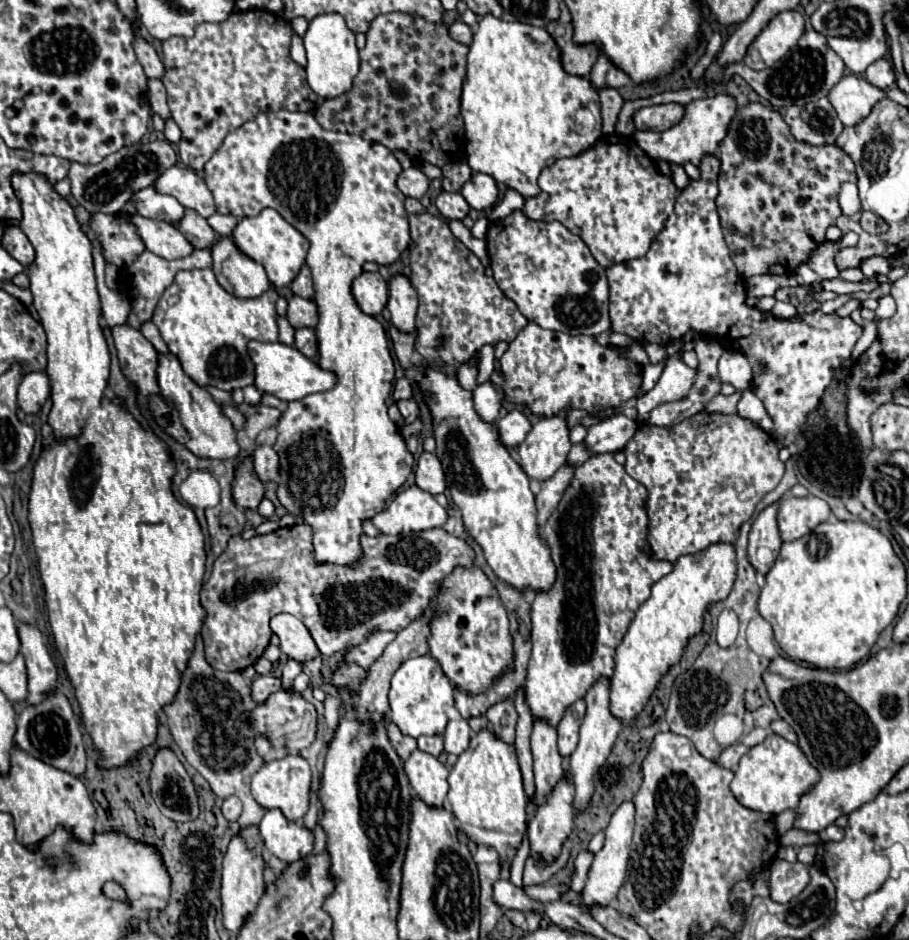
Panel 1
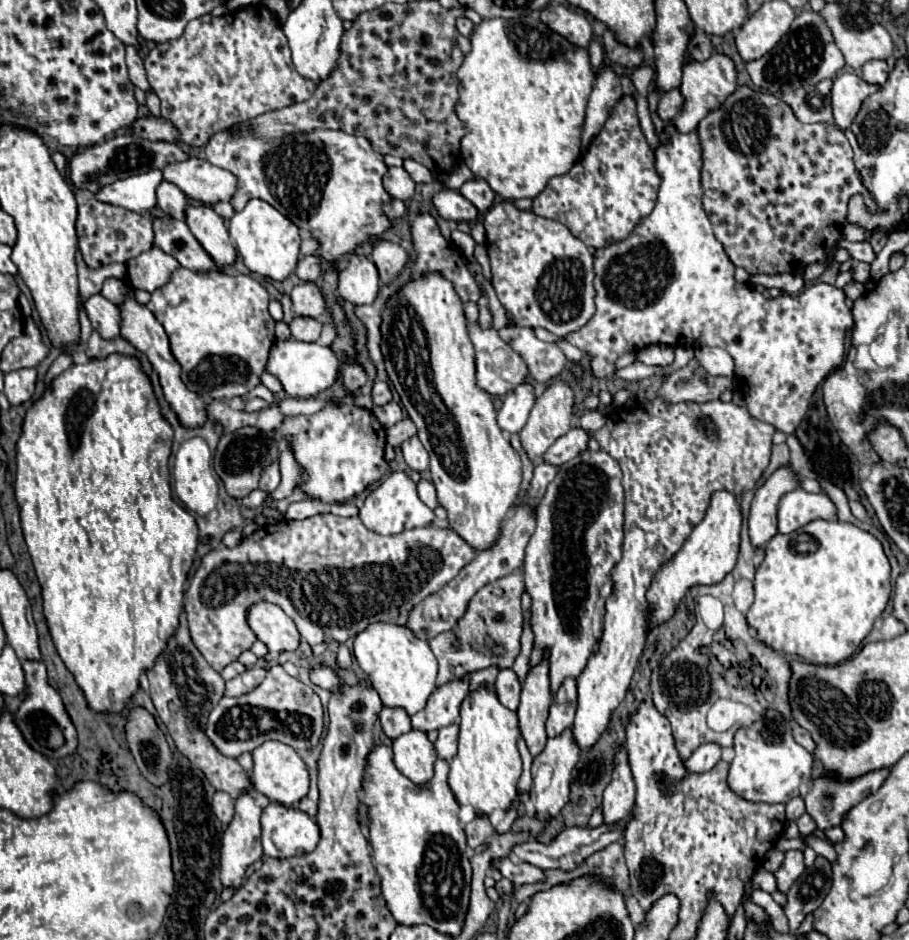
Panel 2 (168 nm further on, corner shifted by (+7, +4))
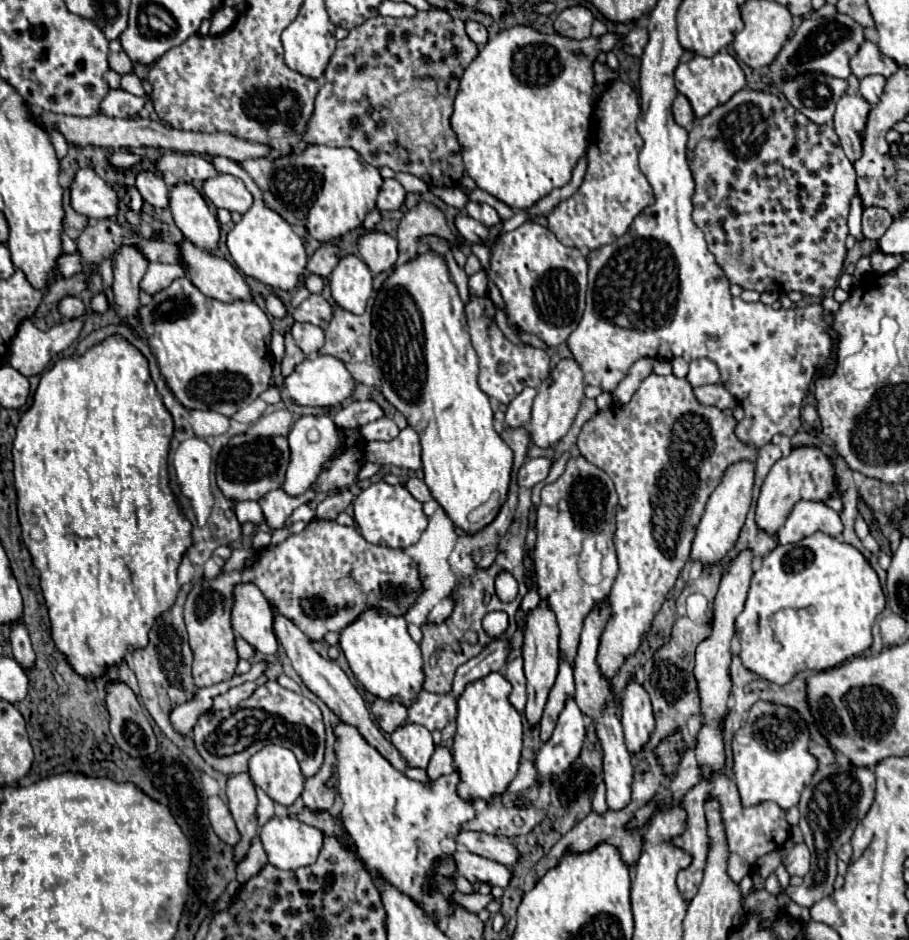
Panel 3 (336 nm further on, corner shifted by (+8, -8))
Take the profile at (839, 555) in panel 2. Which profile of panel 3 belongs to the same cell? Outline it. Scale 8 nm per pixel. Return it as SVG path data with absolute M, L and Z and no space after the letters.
M814 532L800 544L776 546L754 572L746 606L736 618L740 660L746 670L774 684L788 684L802 670L828 670L870 648L872 624L884 606L886 598L878 574L854 546L824 532Z

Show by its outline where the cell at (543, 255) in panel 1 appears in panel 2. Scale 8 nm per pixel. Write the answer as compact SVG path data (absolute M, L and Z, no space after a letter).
M513 202L491 206L483 218L493 288L499 302L513 314L517 326L545 328L557 336L581 330L595 314L593 254L567 226L519 210Z

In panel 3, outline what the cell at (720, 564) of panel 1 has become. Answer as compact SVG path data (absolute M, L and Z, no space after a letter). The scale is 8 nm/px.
M736 462L732 466L728 466L728 470L724 472L722 482L718 484L718 488L710 494L708 504L706 504L706 512L698 524L696 530L696 538L692 544L692 558L700 560L702 564L708 562L718 562L722 560L728 550L732 550L742 526L744 526L744 518L746 512L750 508L752 502L752 488L754 488L754 462Z

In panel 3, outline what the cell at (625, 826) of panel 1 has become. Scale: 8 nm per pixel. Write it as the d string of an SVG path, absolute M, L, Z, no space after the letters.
M604 600L602 604L596 604L592 608L592 612L584 620L584 630L582 630L582 636L580 636L578 654L574 658L574 682L576 682L574 700L576 700L578 708L582 710L582 714L590 716L592 722L596 724L596 734L598 734L598 740L600 740L602 752L604 752L602 764L604 764L604 782L606 782L608 808L620 810L620 808L624 808L630 802L630 784L632 784L632 772L634 772L634 768L632 768L632 754L624 746L622 724L620 724L620 718L616 716L616 696L612 692L610 680L606 680L602 676L602 672L598 670L598 664L596 664L600 638L602 638L602 632L606 628L610 616L612 616L610 602Z

